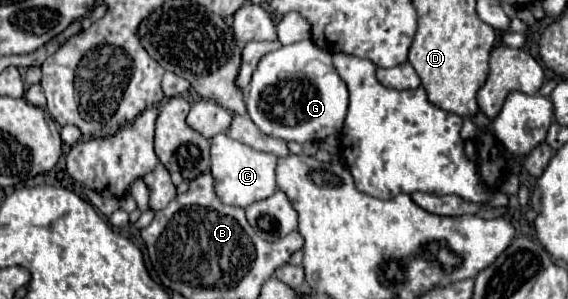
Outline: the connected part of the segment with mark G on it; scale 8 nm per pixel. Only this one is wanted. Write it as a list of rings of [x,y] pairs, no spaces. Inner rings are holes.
[[[308,39],[284,45],[278,51],[272,51],[262,57],[252,75],[246,105],[250,119],[262,133],[270,137],[296,143],[322,141],[328,135],[342,131],[348,109],[348,89],[332,65],[330,53],[316,47]],[[314,61],[326,65],[328,71],[318,73],[318,77],[308,77],[306,67]]]

